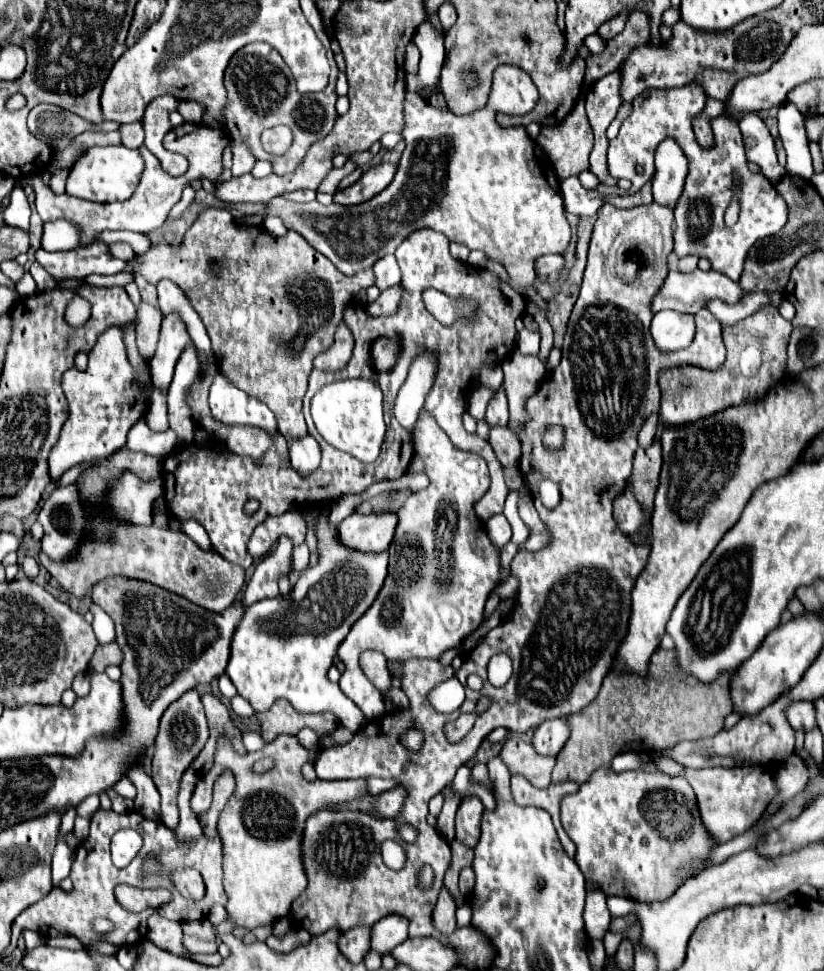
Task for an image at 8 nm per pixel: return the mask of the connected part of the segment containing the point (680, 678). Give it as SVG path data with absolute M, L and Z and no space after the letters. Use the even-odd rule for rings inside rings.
M657 649L649 659L647 675L611 671L601 685L597 699L583 711L569 715L571 737L557 755L553 783L575 781L585 783L599 767L609 767L611 759L621 751L659 751L677 745L679 741L695 741L715 737L723 729L725 717L733 711L729 697L731 673L721 673L713 683L703 683L689 673L681 673L677 653ZM703 687L703 693L695 691Z

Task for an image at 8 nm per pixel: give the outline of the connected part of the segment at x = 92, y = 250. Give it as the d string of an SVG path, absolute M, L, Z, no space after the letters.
M93 243L89 247L77 247L71 251L53 251L53 253L37 249L35 259L55 279L83 279L91 273L115 275L125 267L125 261L115 259L109 253L107 243Z

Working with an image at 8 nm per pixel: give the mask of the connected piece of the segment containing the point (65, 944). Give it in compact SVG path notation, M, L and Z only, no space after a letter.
M55 937L55 939L47 939L45 945L49 947L63 947L63 949L83 949L81 943L75 937Z

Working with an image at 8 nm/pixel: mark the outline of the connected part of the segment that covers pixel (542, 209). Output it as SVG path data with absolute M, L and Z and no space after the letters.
M407 91L403 115L405 127L401 135L405 139L405 151L393 183L377 197L353 207L343 207L337 203L321 205L319 201L293 203L283 197L275 197L269 203L269 215L281 217L287 229L303 233L303 237L311 241L311 245L319 249L319 253L323 253L347 277L365 267L371 267L387 253L395 253L399 243L413 231L429 227L447 235L449 241L463 243L469 249L479 249L491 261L503 263L505 271L509 273L511 287L525 295L523 291L531 287L535 279L535 257L563 253L571 239L571 227L565 219L559 181L553 175L543 149L533 139L529 139L525 127L497 125L495 113L489 107L477 109L469 115L455 115L451 111L435 109L417 93Z

